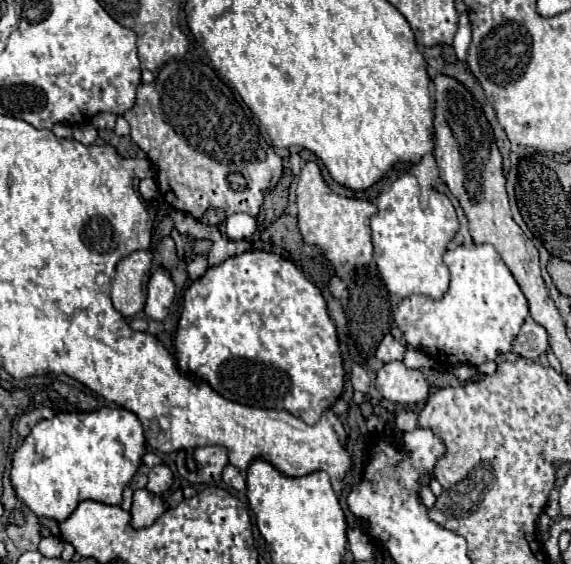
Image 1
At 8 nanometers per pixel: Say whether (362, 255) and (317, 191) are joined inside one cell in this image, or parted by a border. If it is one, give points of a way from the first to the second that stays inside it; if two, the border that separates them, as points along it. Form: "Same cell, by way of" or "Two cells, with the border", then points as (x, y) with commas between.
Same cell, by way of (357, 259), (320, 207)

